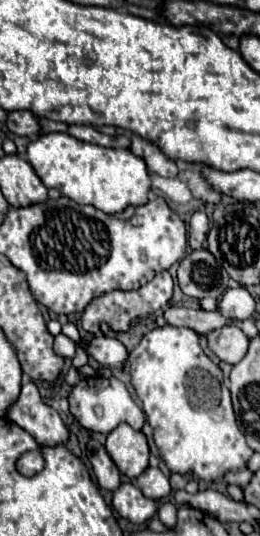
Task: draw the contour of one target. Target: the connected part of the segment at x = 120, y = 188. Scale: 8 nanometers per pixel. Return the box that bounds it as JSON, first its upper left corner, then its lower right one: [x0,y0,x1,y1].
[27,132,151,214]

